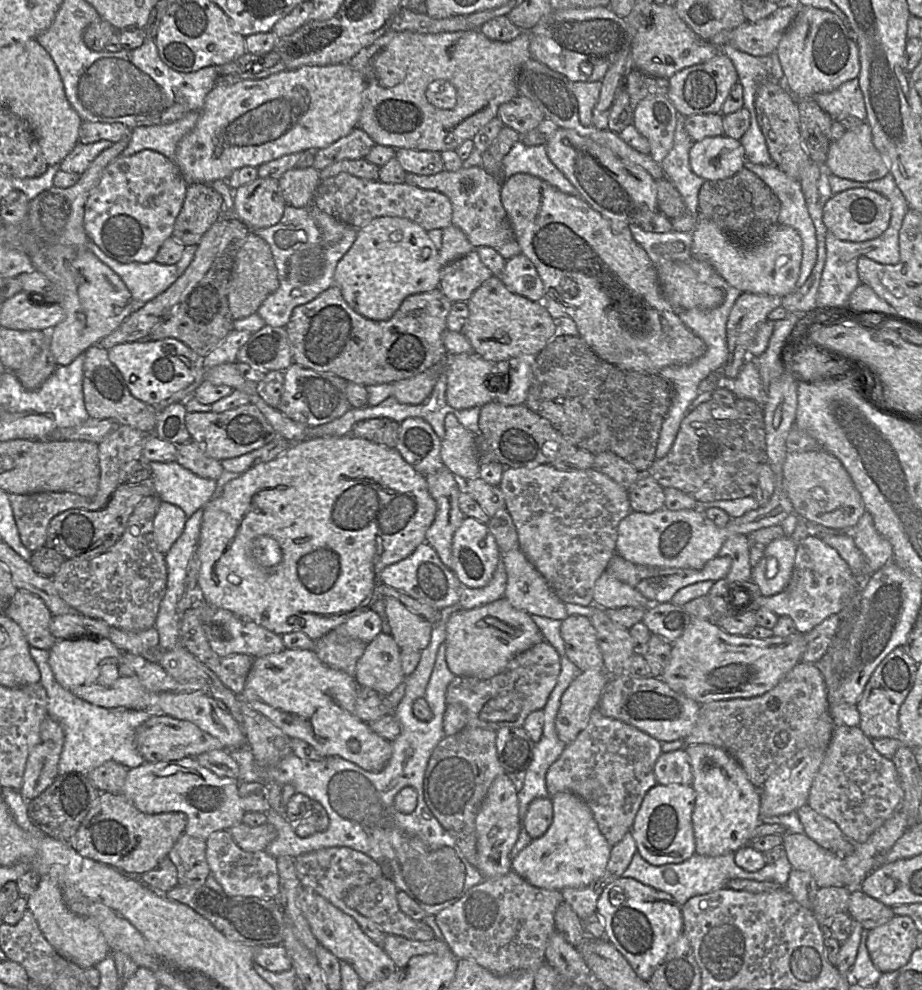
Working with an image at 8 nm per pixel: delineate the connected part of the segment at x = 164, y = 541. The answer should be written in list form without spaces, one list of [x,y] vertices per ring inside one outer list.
[[[162,502],[153,521],[154,538],[158,550],[166,554],[184,531],[185,513],[178,506]]]

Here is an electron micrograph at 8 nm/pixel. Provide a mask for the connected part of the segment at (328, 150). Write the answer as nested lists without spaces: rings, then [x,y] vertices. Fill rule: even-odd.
[[[357,126],[348,135],[316,151],[312,166],[320,171],[344,159],[365,158],[375,144],[374,140]]]

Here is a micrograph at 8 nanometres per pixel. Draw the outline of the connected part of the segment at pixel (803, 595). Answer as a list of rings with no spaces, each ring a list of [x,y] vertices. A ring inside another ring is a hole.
[[[807,536],[797,545],[792,575],[785,589],[773,596],[757,596],[749,607],[752,611],[764,607],[778,617],[790,617],[797,632],[806,634],[824,619],[838,614],[858,583],[860,580],[835,549],[816,536]]]

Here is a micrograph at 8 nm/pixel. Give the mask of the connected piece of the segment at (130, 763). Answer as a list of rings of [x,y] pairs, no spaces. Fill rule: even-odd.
[[[30,647],[29,651],[41,673],[39,682],[47,692],[48,716],[57,720],[64,730],[64,745],[58,762],[59,775],[70,772],[88,774],[108,761],[117,762],[129,769],[145,762],[136,749],[135,734],[137,728],[153,715],[146,710],[103,708],[75,696],[56,681],[48,662],[48,650]]]

